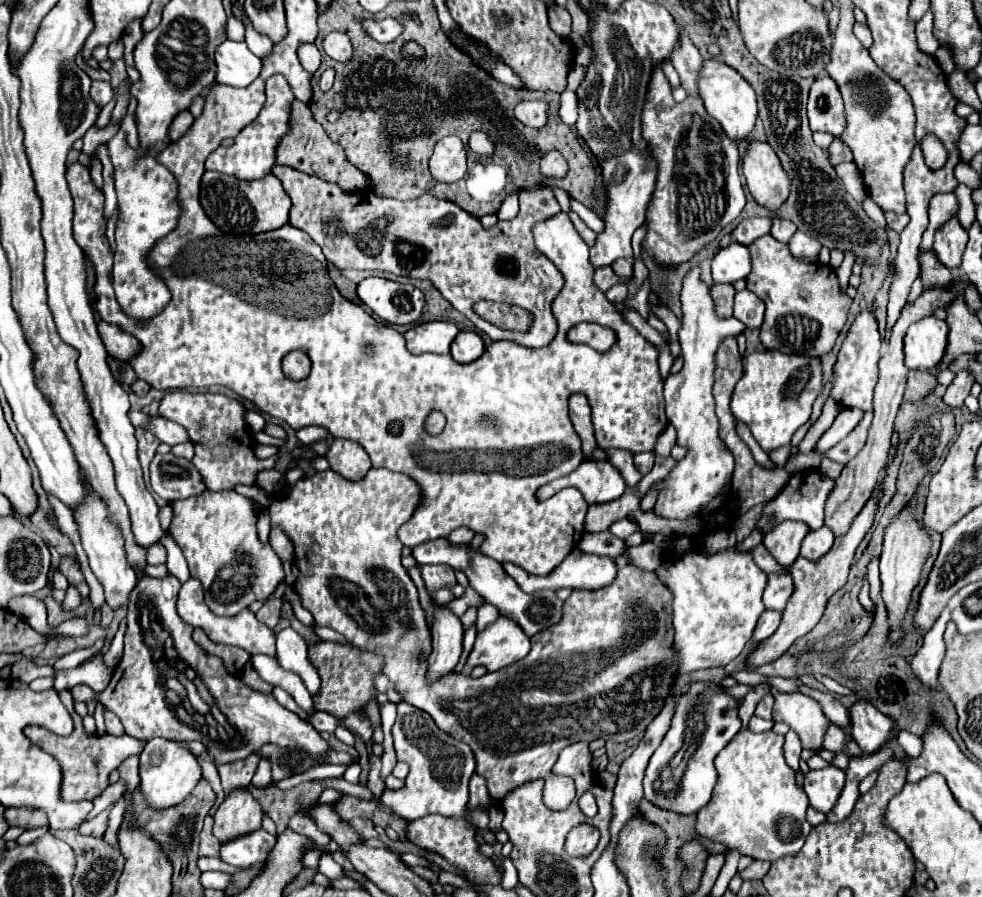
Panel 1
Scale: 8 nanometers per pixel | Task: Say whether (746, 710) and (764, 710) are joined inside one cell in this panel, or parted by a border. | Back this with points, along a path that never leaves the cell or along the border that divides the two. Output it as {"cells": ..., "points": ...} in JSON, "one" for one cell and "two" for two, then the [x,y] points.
{"cells":"two","points":[[754,714],[756,706],[759,704],[759,701],[761,701],[761,699],[764,699],[767,695],[772,694]]}

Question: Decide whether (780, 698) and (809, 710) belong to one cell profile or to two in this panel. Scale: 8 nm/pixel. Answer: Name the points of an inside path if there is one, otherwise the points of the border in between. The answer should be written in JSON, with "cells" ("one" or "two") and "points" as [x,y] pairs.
{"cells":"one","points":[[792,715]]}

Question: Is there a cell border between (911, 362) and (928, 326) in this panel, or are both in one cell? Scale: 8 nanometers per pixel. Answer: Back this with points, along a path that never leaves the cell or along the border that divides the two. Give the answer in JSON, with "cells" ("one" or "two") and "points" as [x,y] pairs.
{"cells":"one","points":[[917,345]]}

